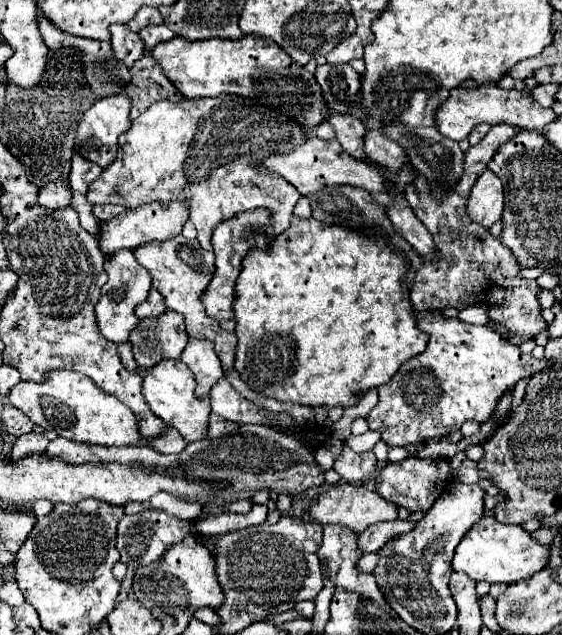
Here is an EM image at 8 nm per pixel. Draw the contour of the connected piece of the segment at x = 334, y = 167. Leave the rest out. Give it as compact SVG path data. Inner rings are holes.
M309 137L303 145L297 145L297 149L285 153L285 155L267 155L261 165L273 173L279 173L283 179L287 179L301 195L309 195L319 191L321 187L329 185L351 185L351 187L363 187L367 191L385 191L385 173L383 169L371 167L361 161L353 161L345 149L341 149L337 139L323 141L319 137Z

